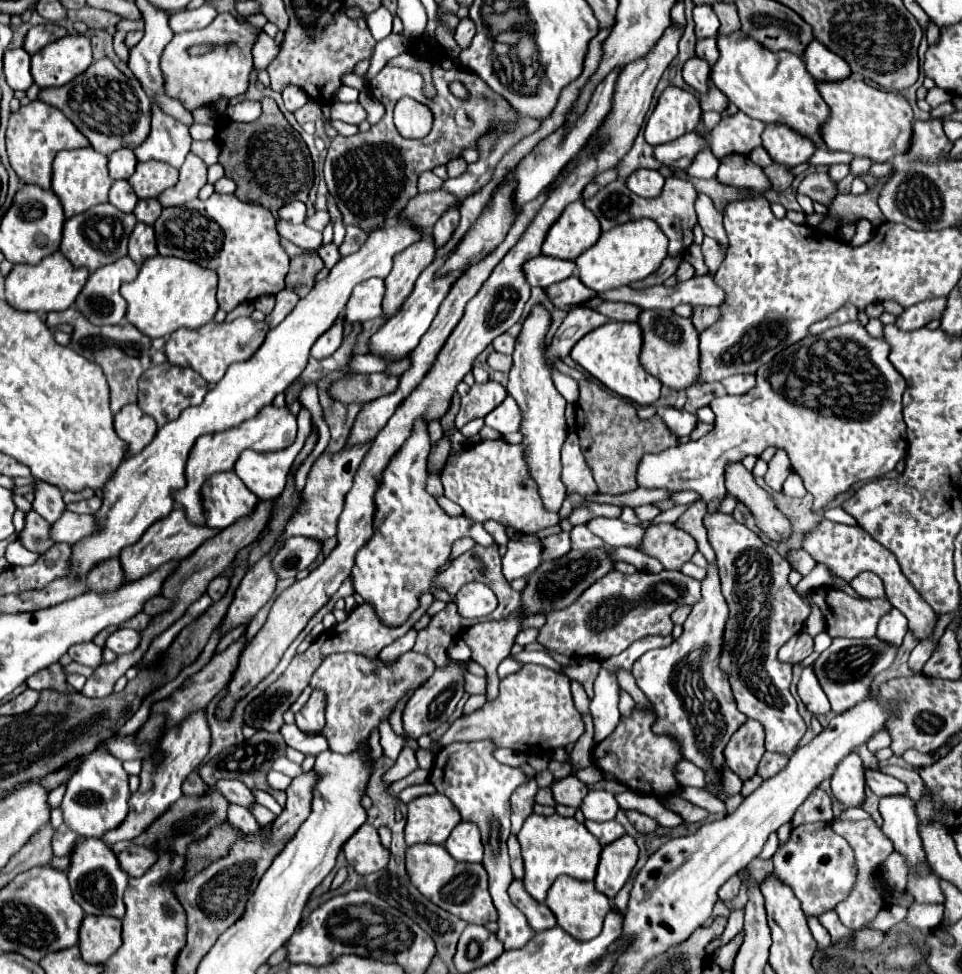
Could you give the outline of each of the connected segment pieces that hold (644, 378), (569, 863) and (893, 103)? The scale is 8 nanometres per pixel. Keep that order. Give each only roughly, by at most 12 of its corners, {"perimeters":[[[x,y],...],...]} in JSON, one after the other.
{"perimeters":[[[608,321],[570,357],[604,387],[638,405],[660,397],[640,367],[636,323]],[[532,813],[518,833],[524,887],[592,881],[602,845],[574,817]],[[852,77],[818,83],[822,141],[872,161],[906,153],[912,107]]]}

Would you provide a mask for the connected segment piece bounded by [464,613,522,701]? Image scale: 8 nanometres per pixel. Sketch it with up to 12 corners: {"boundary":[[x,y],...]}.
{"boundary":[[522,619],[476,623],[464,633],[488,673],[486,701],[498,697],[496,667],[510,655]]}

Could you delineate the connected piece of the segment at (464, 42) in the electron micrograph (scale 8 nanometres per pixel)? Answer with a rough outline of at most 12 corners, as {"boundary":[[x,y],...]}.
{"boundary":[[470,19],[458,23],[454,39],[462,49],[470,45],[474,23]]}

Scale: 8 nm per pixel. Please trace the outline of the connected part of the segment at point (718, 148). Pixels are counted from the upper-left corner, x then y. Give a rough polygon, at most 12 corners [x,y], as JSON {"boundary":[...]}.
{"boundary":[[742,111],[712,129],[716,157],[748,155],[764,123]]}

